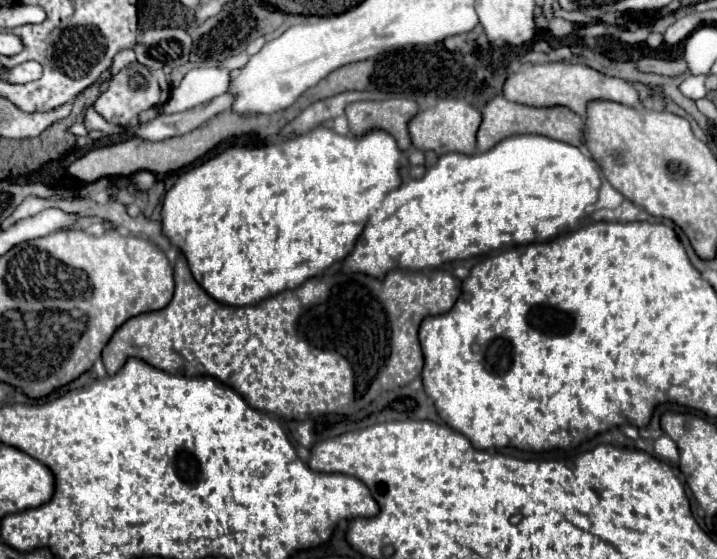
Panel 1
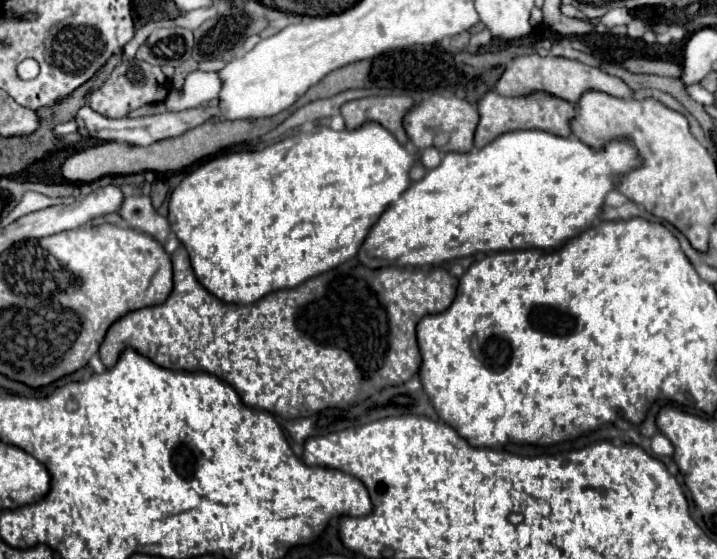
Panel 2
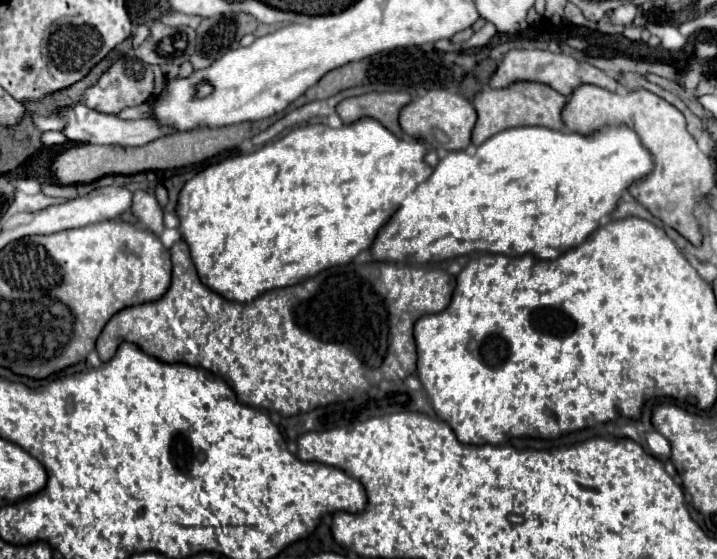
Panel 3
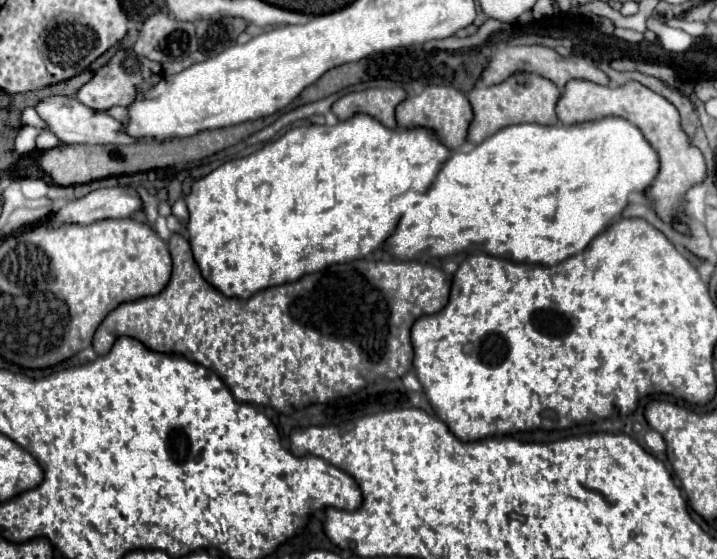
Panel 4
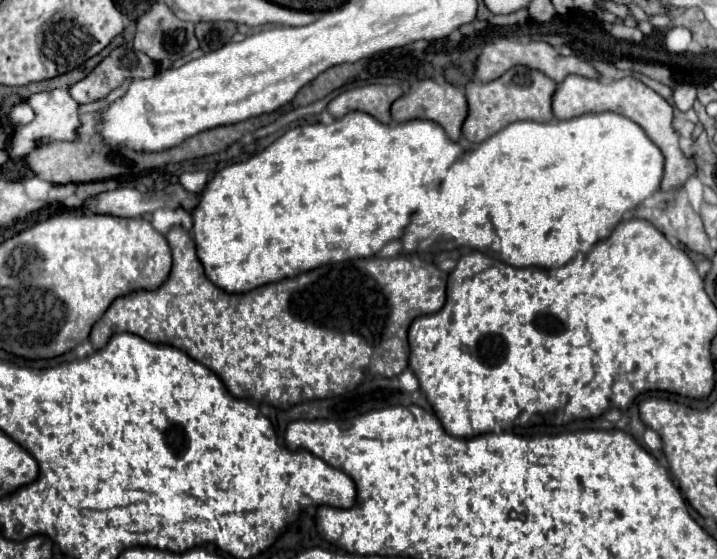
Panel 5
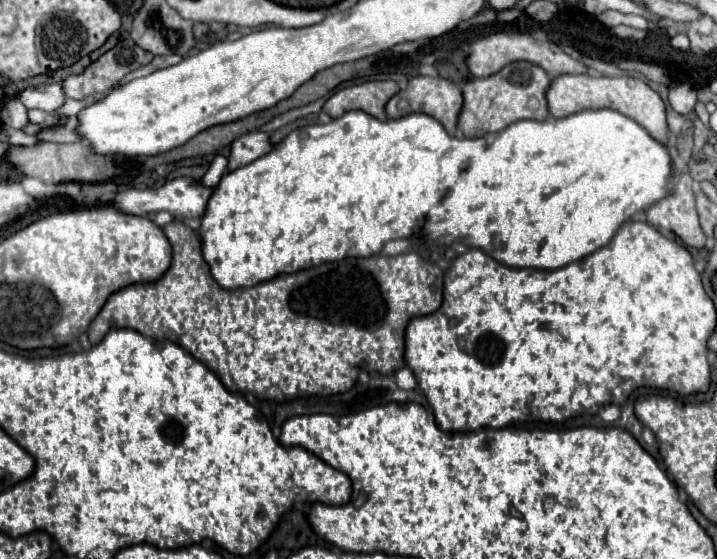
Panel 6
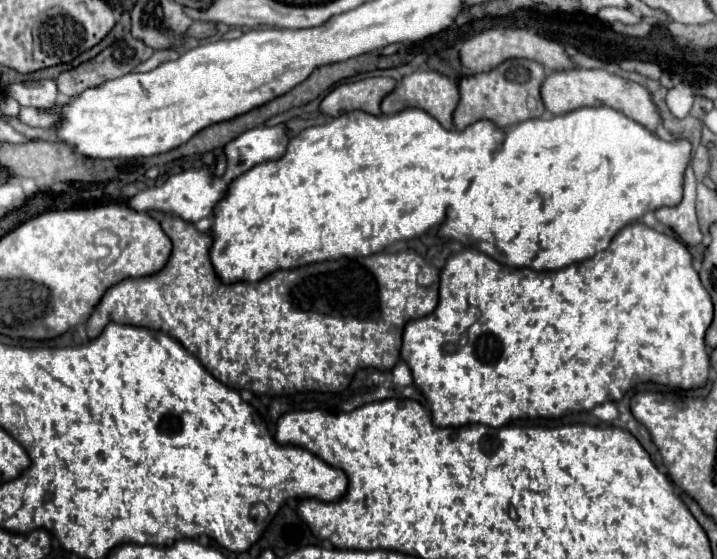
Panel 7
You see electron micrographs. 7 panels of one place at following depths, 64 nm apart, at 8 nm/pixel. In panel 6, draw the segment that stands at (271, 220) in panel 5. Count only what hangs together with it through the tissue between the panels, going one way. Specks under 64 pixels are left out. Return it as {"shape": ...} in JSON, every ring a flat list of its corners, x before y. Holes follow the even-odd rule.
{"shape":[[352,110,328,124,296,128,268,154,226,172,214,186,198,230,204,260,222,288,252,288,272,276,300,272,328,260,378,254,388,240,418,232,428,208,446,194,450,174,468,168,484,148,486,138,460,140,426,114,380,122,362,110]]}

